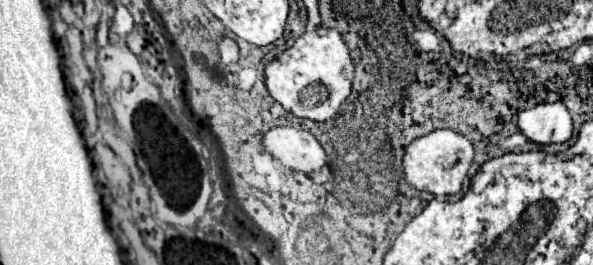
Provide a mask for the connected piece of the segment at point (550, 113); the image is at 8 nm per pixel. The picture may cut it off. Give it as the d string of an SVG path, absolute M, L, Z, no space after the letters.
M561 102L537 104L535 108L523 110L517 122L521 134L537 144L567 142L573 134L569 110Z

